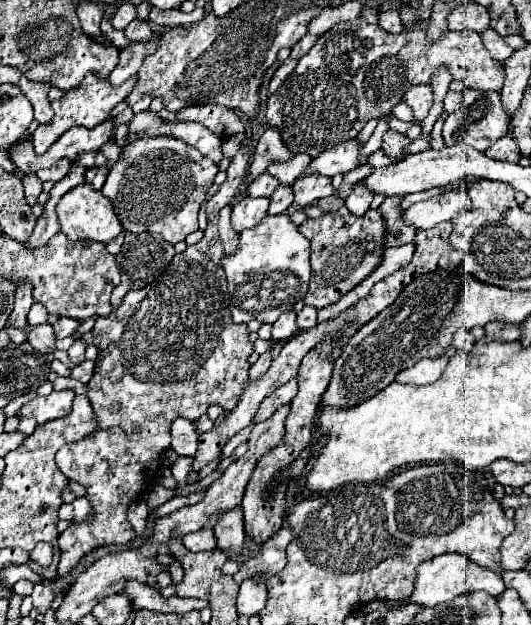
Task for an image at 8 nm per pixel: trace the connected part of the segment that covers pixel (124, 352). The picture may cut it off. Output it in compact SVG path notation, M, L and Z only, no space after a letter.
M248 134L244 148L232 158L226 182L206 204L208 228L204 230L204 238L198 244L188 246L186 252L176 254L166 272L154 284L148 284L140 290L130 290L118 310L114 310L110 318L98 318L92 328L98 358L86 396L90 398L90 404L96 412L98 430L86 440L66 444L56 452L56 466L62 470L62 474L86 488L86 498L92 506L92 518L84 522L72 522L60 534L62 558L58 566L58 578L68 576L80 558L98 546L124 546L136 540L134 528L126 518L128 506L156 482L162 468L158 458L170 448L170 426L178 416L198 420L212 404L220 404L224 410L232 410L234 404L238 404L242 384L248 380L248 356L254 352L254 346L248 340L246 324L234 324L230 316L226 276L220 264L224 248L218 236L218 212L230 204L232 196L238 192L238 186L242 186L246 180L250 148L252 140Z

